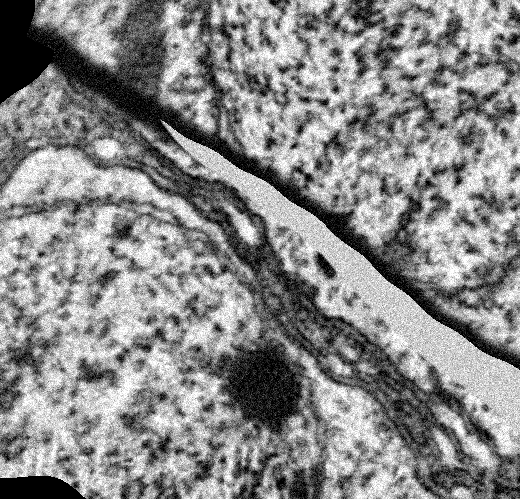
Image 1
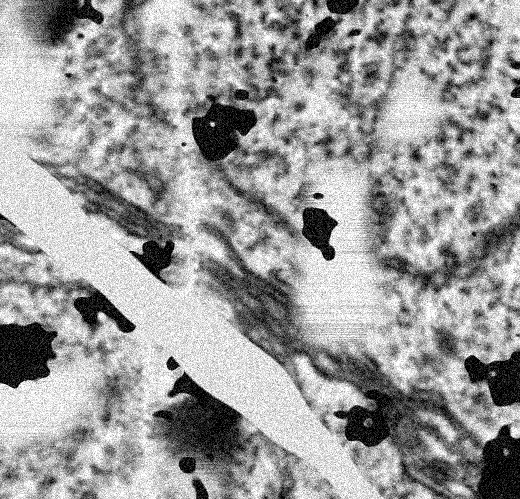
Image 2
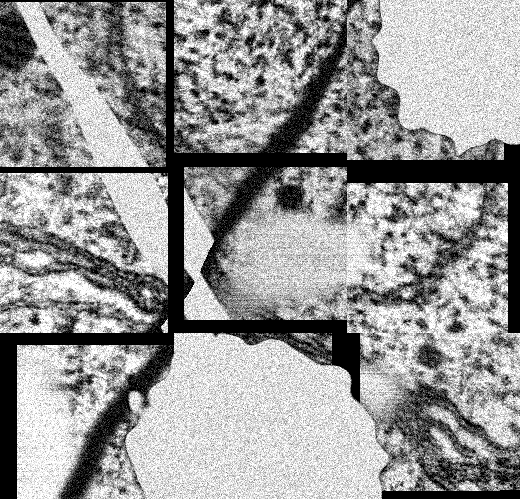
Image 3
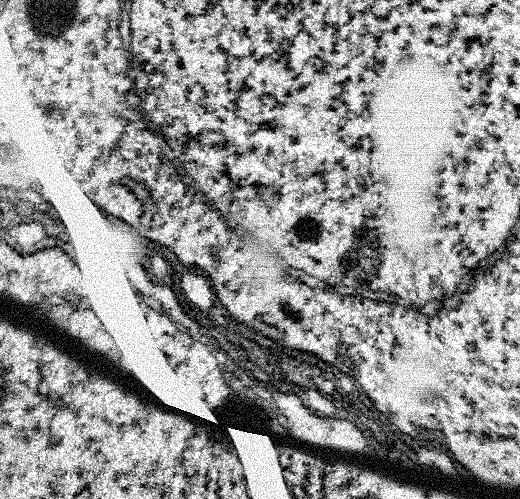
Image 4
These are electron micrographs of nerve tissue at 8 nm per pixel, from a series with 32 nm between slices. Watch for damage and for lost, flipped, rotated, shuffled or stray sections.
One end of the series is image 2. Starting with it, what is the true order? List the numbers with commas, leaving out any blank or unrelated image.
2, 4, 3, 1

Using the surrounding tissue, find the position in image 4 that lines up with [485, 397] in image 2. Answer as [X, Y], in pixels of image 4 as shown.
[490, 436]

